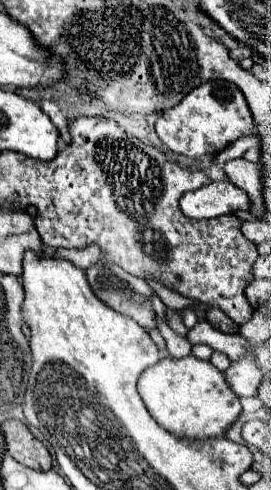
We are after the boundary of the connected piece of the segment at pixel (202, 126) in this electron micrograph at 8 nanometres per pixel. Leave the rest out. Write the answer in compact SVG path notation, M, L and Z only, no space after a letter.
M211 80L197 86L171 110L165 110L157 120L157 134L173 152L201 158L205 154L217 154L235 140L253 134L253 116L237 86L231 82Z

